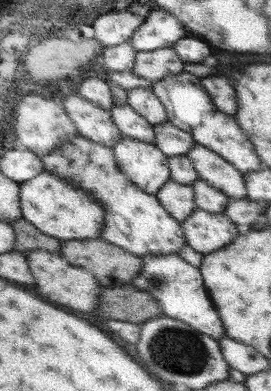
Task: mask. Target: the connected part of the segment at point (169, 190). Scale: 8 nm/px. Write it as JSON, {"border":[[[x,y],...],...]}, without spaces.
{"border":[[[167,181],[157,193],[155,193],[157,203],[169,213],[169,217],[173,217],[175,221],[185,221],[193,211],[195,211],[195,203],[193,203],[193,191],[187,185],[179,185],[173,181]]]}

